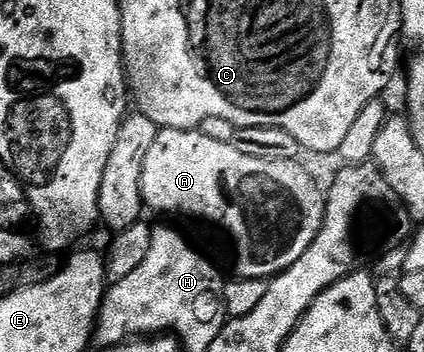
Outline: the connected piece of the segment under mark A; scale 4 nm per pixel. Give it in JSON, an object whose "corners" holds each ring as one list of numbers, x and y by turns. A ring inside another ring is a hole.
{"corners":[[162,129,148,149,142,161,142,172,138,188,141,191,143,204,154,211,179,211,182,215,195,215,198,219,207,219,210,223,215,223,218,227,223,227,230,234,230,239,234,242,234,259,238,262,237,274,243,279,269,280,271,277,280,274,294,260,295,252,290,251,290,246,294,243,294,234,298,231,298,222,302,219,302,199,301,197,310,191,310,175,301,167,301,162,293,159,281,159,280,161,264,161,260,157,247,157,245,153,240,153,233,143,224,141,212,141,212,137,204,137,201,130,181,131,180,129]]}

